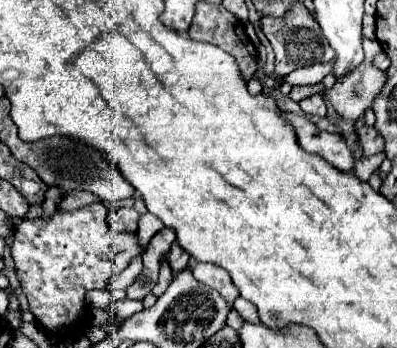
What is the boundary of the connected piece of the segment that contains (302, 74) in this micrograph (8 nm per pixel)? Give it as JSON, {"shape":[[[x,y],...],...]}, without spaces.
{"shape":[[[328,62],[328,64],[312,64],[312,66],[304,66],[304,68],[298,68],[294,72],[290,72],[288,76],[284,78],[278,78],[278,80],[272,80],[272,86],[280,86],[284,82],[296,86],[296,84],[308,84],[308,86],[314,86],[314,84],[322,84],[324,76],[332,74],[334,72],[334,62]]]}

